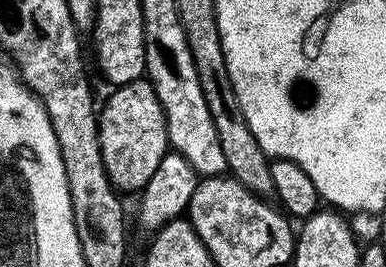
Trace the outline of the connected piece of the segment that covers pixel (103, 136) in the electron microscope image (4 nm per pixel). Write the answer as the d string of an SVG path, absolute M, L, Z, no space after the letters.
M145 76L136 79L132 83L124 83L113 90L114 94L106 101L106 106L101 106L98 117L98 138L100 139L100 151L102 162L106 168L106 174L111 185L123 194L137 194L152 179L156 167L160 167L160 159L168 152L170 140L166 130L164 111L160 107L160 99L156 99L156 91L152 83Z

